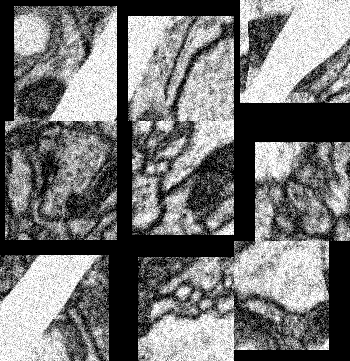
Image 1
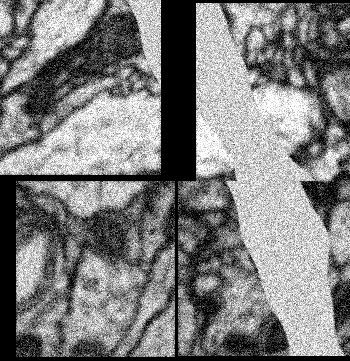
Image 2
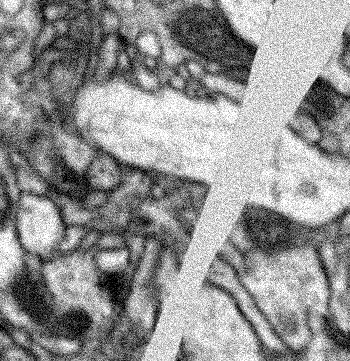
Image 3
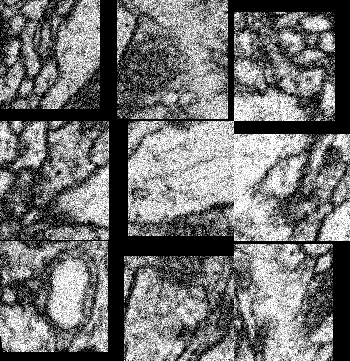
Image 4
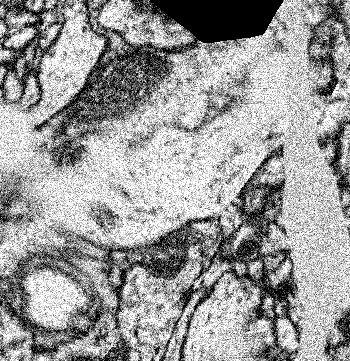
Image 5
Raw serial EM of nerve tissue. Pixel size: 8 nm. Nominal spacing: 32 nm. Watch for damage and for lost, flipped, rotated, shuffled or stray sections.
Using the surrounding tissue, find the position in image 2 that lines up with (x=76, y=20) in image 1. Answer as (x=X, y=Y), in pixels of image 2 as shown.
(x=64, y=264)

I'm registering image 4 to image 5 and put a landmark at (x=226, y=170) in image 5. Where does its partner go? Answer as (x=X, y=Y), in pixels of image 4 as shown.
(x=247, y=151)

